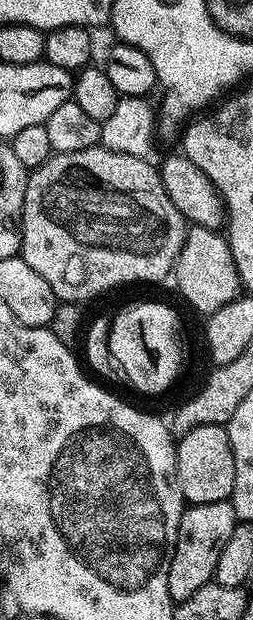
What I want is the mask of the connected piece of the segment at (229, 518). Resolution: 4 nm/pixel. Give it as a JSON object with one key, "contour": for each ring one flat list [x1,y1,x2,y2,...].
{"contour":[[230,501,214,502,204,506,188,505,184,509,169,564,169,596,172,603,189,600,193,592,197,592,197,588,214,579,217,560,221,560,221,548,225,548,229,536,233,536,236,524,235,509]]}

